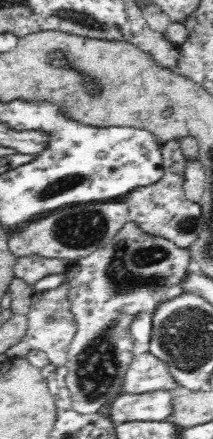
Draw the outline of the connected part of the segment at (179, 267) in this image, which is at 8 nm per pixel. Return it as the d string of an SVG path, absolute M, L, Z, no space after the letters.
M127 222L105 247L73 262L65 272L65 283L69 286L68 299L78 330L68 349L66 386L70 391L72 407L81 415L100 413L105 403L115 399L123 392L123 379L133 361L133 337L130 325L133 318L141 312L152 313L163 302L169 301L182 291L180 283L188 273L190 260L188 248L177 247L163 236L144 232L135 222Z

